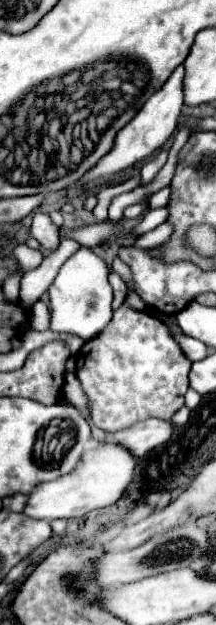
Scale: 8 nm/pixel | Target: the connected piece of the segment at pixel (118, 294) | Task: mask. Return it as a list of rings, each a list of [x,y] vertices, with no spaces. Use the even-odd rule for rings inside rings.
[[[115,271],[109,273],[109,283],[111,287],[113,287],[112,308],[113,311],[115,311],[119,305],[123,305],[123,299],[125,299],[125,293],[127,293],[127,285],[125,285],[125,281],[119,277],[119,273],[115,273]]]

